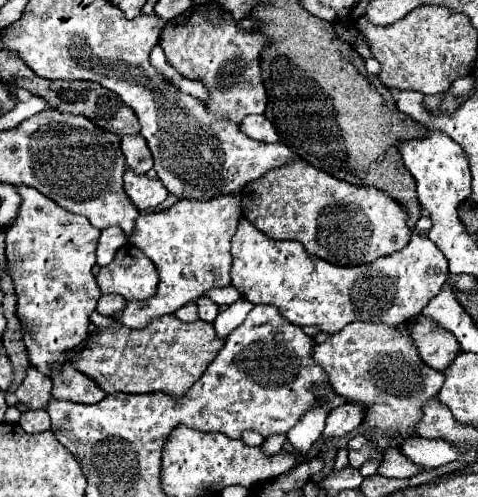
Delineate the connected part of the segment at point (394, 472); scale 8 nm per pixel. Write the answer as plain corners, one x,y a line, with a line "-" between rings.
395,449
387,452
380,468
380,474
389,478
410,478
419,475
421,471
427,471
421,465
415,465
415,463
409,461

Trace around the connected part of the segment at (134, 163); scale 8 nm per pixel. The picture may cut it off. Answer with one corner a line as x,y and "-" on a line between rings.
123,135
121,151
125,155
127,169
135,171
137,175
145,175
153,167
153,159
147,147
147,141
141,135

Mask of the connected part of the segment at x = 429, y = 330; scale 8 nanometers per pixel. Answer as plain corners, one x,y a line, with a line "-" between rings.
423,315
415,317
411,325
411,337
419,347
419,355
423,357
423,361
437,371
445,371
461,351
453,333
441,329

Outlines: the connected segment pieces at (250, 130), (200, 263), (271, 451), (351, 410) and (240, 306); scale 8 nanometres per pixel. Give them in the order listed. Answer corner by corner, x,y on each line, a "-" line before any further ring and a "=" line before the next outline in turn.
249,115
247,119
243,119
241,123
241,131
245,135
249,135
255,141
263,141
263,143
273,143
277,141
277,131
275,127
267,121
265,115
=
223,195
211,201
179,199
167,211
141,213
135,223
131,243
139,247
157,267
161,283
153,299
147,303
127,303
119,321
129,329
143,329
153,319
173,315
183,305
197,301
213,287
231,285
231,237
237,231
241,217
241,199
237,195
=
273,435
271,439
267,439
267,441
261,445
261,451
263,451
265,455
273,457
273,455
277,455
277,453
281,451
281,441
285,441
285,437
277,437
277,435
=
345,403
341,407
335,407
325,421
323,429
323,439
333,439
333,437
343,437
345,433
353,431
359,427
363,421
363,407
355,403
=
239,299
239,301
235,301
233,305
229,305
225,311
221,311
221,313
217,315
217,319
213,321
213,327
215,327
217,337
219,337
219,339
227,339
229,333
231,333
233,329
237,329
237,327
245,321
245,317
247,317
247,313
249,313
251,309
253,309
253,305
247,303
247,299

